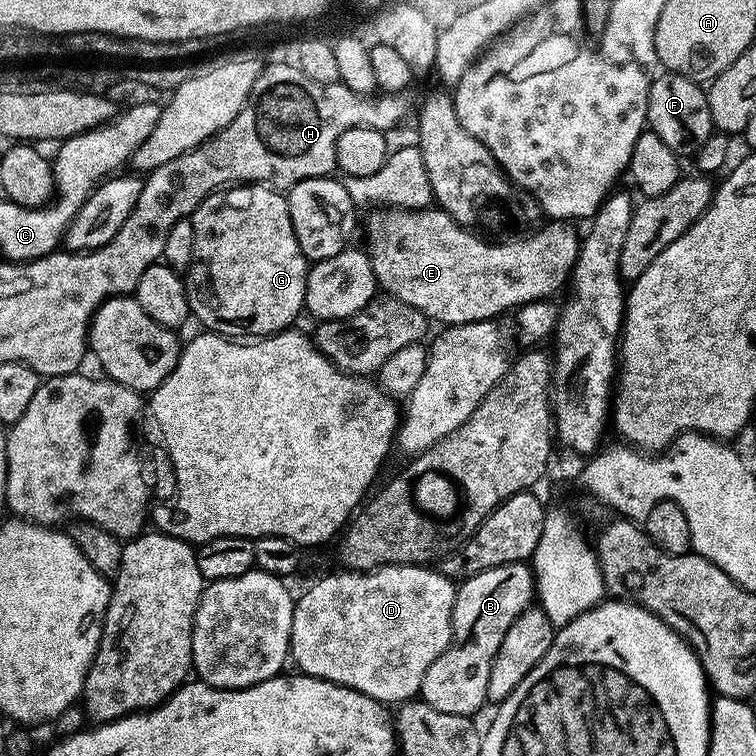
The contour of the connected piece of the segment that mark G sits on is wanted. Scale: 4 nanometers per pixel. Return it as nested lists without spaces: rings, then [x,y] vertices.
[[[244,182],[239,186],[228,186],[217,190],[206,197],[190,217],[194,226],[194,260],[190,269],[192,284],[188,294],[188,306],[193,317],[196,316],[204,323],[203,327],[209,332],[216,332],[219,336],[229,338],[263,338],[273,332],[283,332],[291,329],[299,312],[305,311],[304,295],[306,294],[306,278],[310,261],[300,249],[298,238],[294,234],[294,226],[288,209],[288,197],[283,191],[277,190],[264,182]]]

